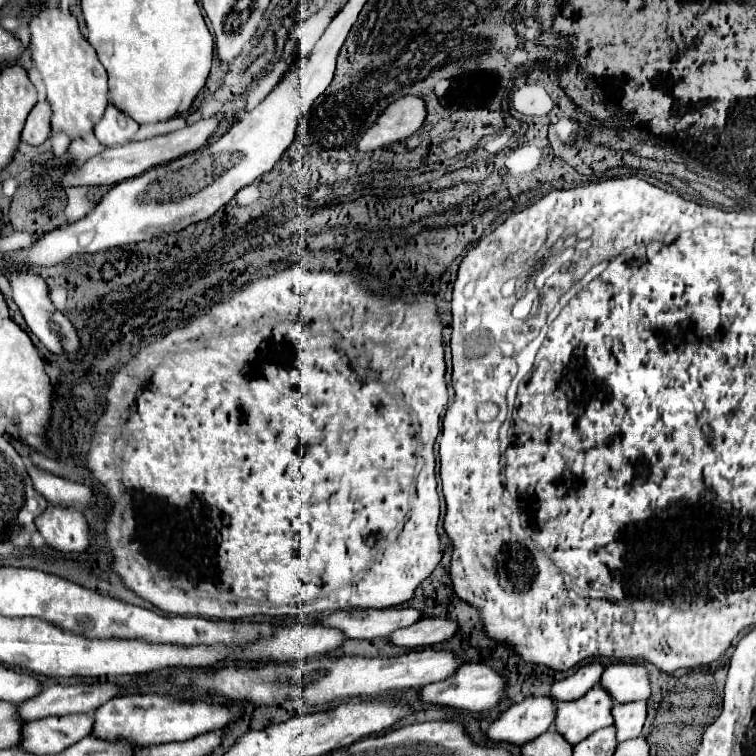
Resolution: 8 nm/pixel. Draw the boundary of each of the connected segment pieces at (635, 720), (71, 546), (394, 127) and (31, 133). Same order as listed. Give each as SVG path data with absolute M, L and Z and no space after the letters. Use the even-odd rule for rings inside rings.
M631 701L613 707L613 719L617 727L617 741L627 741L641 735L647 719L647 701Z
M49 503L35 521L47 545L57 551L85 551L89 545L87 521L79 509Z
M407 95L391 103L377 123L359 141L359 151L373 151L413 135L425 121L425 105L421 99Z
M47 101L37 103L31 109L31 113L29 113L27 121L25 121L25 127L23 127L23 133L21 133L21 141L29 143L29 145L41 145L47 139L49 131L51 131L49 119L51 119L49 103Z

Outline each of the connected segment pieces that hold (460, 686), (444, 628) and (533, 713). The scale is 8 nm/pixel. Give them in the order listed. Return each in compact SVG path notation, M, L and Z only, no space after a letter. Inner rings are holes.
M467 663L463 665L457 675L441 681L441 683L431 683L421 689L421 699L427 703L435 705L447 705L447 707L457 707L457 709L469 709L469 711L485 711L491 707L497 707L503 693L507 689L507 677L497 673L493 667L485 663Z
M427 617L417 621L413 627L405 627L391 635L391 643L401 647L431 647L435 643L443 643L451 639L459 631L459 623L451 619L437 619Z
M529 695L521 703L511 705L495 723L491 723L487 737L493 741L523 745L553 727L555 711L557 701L553 701L553 697Z

